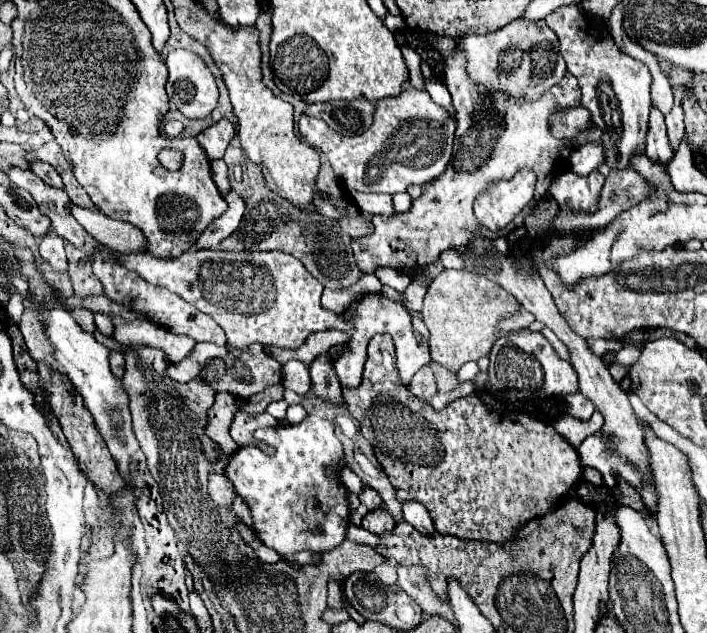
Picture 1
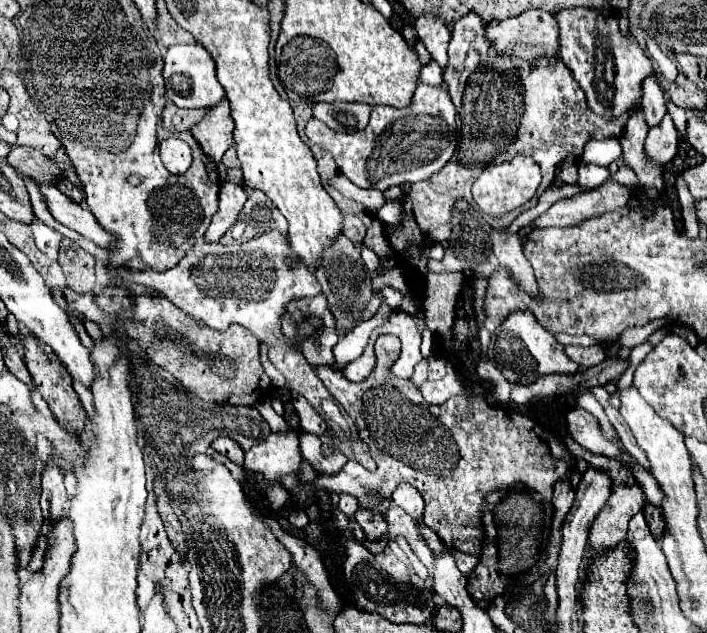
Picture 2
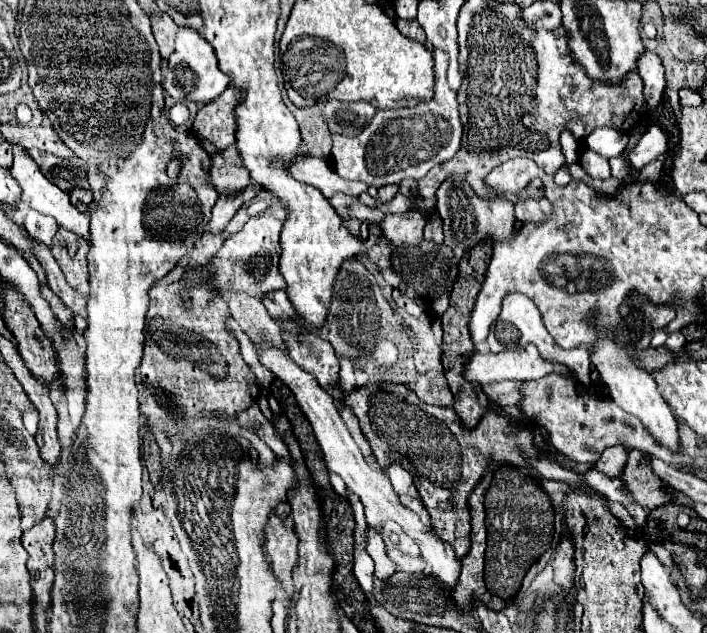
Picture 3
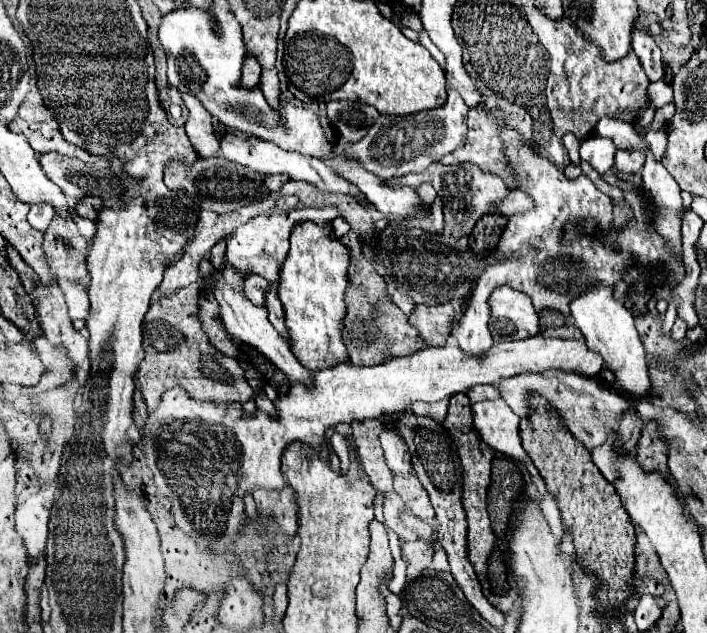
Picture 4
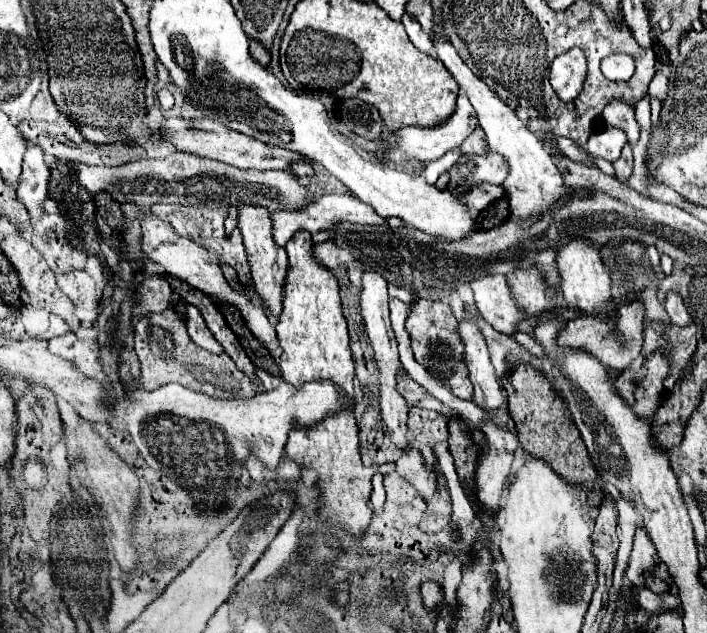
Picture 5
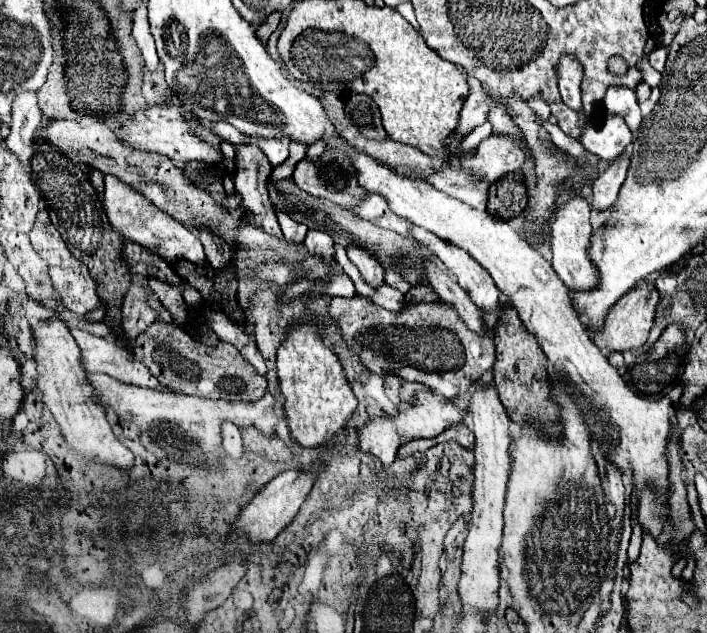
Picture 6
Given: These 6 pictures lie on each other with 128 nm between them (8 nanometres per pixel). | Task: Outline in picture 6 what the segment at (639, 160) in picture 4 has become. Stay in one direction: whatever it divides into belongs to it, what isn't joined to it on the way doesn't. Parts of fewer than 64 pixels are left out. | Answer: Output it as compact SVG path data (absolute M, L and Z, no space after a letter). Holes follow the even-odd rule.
M620 156L614 162L610 162L610 166L594 180L594 198L592 198L592 208L596 210L608 210L614 202L616 196L620 192L620 186L626 180L626 172L630 166L630 158Z

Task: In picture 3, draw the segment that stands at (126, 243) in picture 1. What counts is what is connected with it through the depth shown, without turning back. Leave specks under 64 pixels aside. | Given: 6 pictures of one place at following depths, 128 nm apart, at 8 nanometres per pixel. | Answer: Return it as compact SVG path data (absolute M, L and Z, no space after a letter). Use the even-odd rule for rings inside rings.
M14 144L12 146L14 150L14 164L10 166L10 172L12 176L18 180L18 184L22 186L22 202L26 202L30 208L38 210L40 214L46 214L46 216L52 216L60 228L66 228L70 232L76 232L78 236L90 240L90 230L88 230L88 214L80 212L78 208L74 208L68 200L68 194L64 190L60 190L56 184L52 184L42 172L40 168L36 166L36 162L24 152L22 146Z

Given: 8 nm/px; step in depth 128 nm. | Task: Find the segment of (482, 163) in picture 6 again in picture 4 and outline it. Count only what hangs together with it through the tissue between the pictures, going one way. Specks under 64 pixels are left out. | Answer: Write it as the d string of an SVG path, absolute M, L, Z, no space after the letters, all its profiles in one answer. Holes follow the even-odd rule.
M436 162L424 172L424 176L428 182L432 182L434 190L442 198L444 224L446 224L444 232L450 234L452 238L464 238L464 234L468 236L472 232L472 228L476 226L476 222L480 220L480 216L486 216L488 212L496 212L498 200L504 200L504 196L508 196L508 192L510 192L498 176L482 172L474 164L442 166Z

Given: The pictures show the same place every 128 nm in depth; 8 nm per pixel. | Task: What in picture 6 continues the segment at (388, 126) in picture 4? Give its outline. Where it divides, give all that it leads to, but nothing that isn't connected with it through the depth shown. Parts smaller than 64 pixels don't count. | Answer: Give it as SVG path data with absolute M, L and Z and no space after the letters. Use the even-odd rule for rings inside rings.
M484 91L470 93L464 100L464 108L460 112L458 128L452 132L456 138L468 136L476 126L484 124L487 120L487 113L494 106L493 98Z

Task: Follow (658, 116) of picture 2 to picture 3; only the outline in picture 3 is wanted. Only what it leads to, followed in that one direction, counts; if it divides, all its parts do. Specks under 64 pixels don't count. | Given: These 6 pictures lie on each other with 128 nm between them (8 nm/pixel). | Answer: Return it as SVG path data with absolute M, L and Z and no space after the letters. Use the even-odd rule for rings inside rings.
M644 52L638 60L638 74L644 82L644 98L646 98L646 106L652 110L656 108L662 98L664 98L664 66L660 62L660 58L654 52Z

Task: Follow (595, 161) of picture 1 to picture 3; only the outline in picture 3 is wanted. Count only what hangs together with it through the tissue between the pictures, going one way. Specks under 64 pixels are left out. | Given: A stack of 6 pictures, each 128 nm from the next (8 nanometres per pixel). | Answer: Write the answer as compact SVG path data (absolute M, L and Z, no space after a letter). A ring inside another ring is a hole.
M596 128L586 138L586 146L592 148L592 152L600 152L600 156L606 156L606 160L620 156L626 144L628 144L628 134L614 128Z

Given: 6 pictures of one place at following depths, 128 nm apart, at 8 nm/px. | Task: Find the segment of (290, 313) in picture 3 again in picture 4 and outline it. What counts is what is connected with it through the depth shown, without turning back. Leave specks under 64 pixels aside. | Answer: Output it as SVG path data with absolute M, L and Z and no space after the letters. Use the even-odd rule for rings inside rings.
M250 276L244 282L244 294L246 298L256 304L256 306L264 306L264 292L268 292L268 280L260 278L260 276Z

